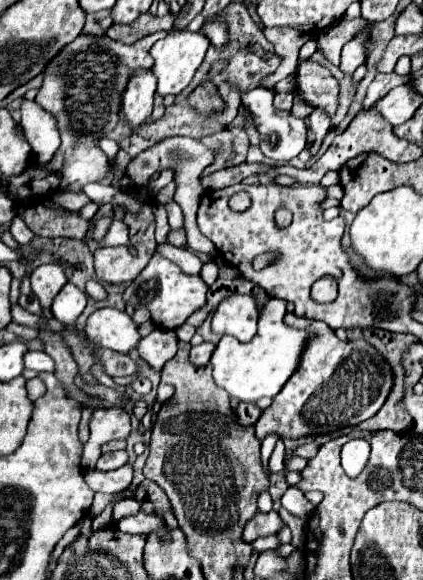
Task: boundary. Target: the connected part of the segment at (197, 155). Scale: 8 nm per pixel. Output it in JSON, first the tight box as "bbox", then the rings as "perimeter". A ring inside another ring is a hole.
{"bbox":[126,136,218,258],"perimeter":[[[172,136],[172,138],[166,138],[166,140],[158,142],[158,144],[154,144],[148,150],[140,152],[136,158],[132,158],[132,162],[126,168],[128,178],[132,178],[138,186],[146,184],[152,174],[158,174],[162,170],[174,170],[174,182],[176,182],[176,198],[174,200],[180,204],[180,208],[184,212],[184,220],[186,220],[184,228],[186,228],[186,236],[188,236],[188,246],[194,252],[208,254],[210,258],[218,256],[218,248],[206,236],[202,236],[202,232],[198,230],[198,226],[196,226],[196,210],[198,210],[198,204],[200,204],[200,196],[204,194],[204,188],[200,184],[200,172],[214,160],[214,154],[216,152],[206,148],[200,140],[186,138],[186,136]]]}

